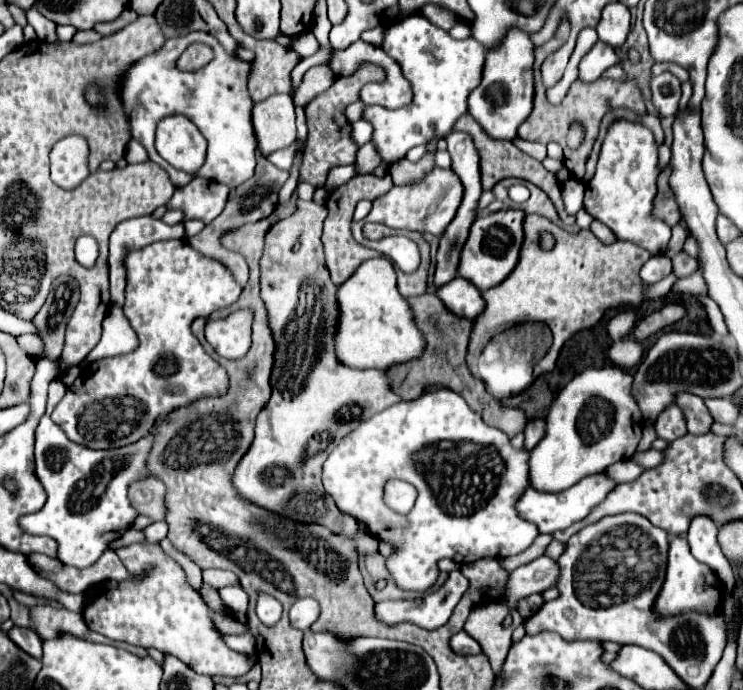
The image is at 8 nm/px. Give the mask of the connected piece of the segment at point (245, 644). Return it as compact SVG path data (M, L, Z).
M247 631L247 633L241 633L241 635L223 635L223 641L225 645L229 645L229 649L233 651L255 651L255 639L253 635Z

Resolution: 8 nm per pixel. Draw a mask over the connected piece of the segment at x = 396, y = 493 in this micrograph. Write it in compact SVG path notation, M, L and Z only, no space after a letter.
M391 479L387 481L384 489L384 502L388 507L397 513L407 513L412 509L417 497L415 487L405 481L399 479Z

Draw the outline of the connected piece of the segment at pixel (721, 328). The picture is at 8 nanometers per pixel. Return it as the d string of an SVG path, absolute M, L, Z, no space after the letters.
M698 296L698 300L703 303L705 307L708 322L713 332L721 335L721 337L725 337L725 335L727 335L727 327L725 327L725 323L723 323L723 314L719 311L717 303L708 296Z

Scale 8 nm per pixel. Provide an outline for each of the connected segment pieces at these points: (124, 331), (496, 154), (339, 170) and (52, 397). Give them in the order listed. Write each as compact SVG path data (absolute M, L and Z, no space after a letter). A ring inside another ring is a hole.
M109 309L105 321L103 321L103 335L101 341L95 345L95 349L87 355L87 361L99 361L103 357L111 355L121 355L125 351L131 351L137 347L137 337L135 331L131 329L129 321L125 315L117 313L111 315L113 309ZM125 349L125 351L123 351Z
M469 115L459 117L453 129L469 133L469 135L473 137L473 141L475 141L475 149L477 149L479 161L481 161L481 185L483 185L483 191L491 189L499 179L507 179L507 177L527 179L529 183L537 185L539 189L543 189L543 191L549 195L549 199L553 201L553 205L555 205L555 209L557 209L557 213L559 213L559 217L561 217L561 221L563 221L565 225L573 225L573 223L575 223L575 217L573 217L573 215L567 215L565 209L563 209L561 185L559 185L559 181L555 179L553 173L547 173L547 169L545 169L543 165L539 165L539 161L535 161L535 159L531 159L531 157L525 157L519 149L515 149L515 145L513 145L511 141L495 141L495 139L487 137L487 135L481 131L481 127L479 127Z
M341 165L341 167L335 167L329 171L329 179L325 183L325 189L331 191L331 189L337 189L339 185L347 183L351 177L355 177L355 165Z
M53 381L51 385L49 385L49 399L47 399L47 415L55 409L55 405L63 399L63 395L65 395L65 391L67 391L67 387L61 383L61 381Z

